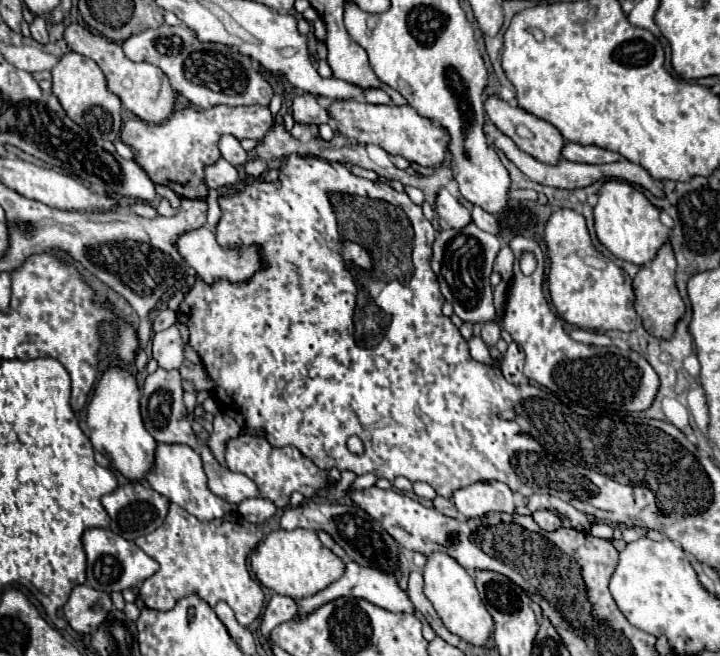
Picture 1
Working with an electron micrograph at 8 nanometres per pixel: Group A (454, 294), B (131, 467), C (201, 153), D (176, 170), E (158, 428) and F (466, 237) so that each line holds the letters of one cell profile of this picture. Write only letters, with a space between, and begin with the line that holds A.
A F
B
C D
E

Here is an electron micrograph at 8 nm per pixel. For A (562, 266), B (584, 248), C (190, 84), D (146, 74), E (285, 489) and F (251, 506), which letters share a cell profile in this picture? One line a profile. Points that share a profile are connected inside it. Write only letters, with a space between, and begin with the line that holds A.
A B
C
D
E
F

